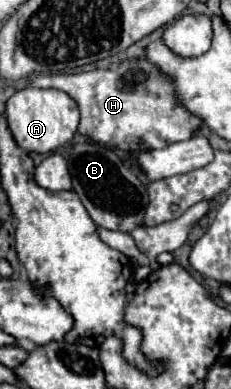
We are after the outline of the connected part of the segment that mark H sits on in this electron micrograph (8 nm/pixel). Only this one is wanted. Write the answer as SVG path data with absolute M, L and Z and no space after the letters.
M123 60L113 70L91 70L91 72L79 72L79 74L37 74L29 78L29 86L37 88L55 88L65 94L69 94L81 112L79 132L95 142L117 146L123 152L137 152L137 150L153 150L153 148L165 148L167 144L189 140L193 132L201 126L195 116L187 116L179 104L175 104L175 96L171 96L171 84L147 64L147 60Z

